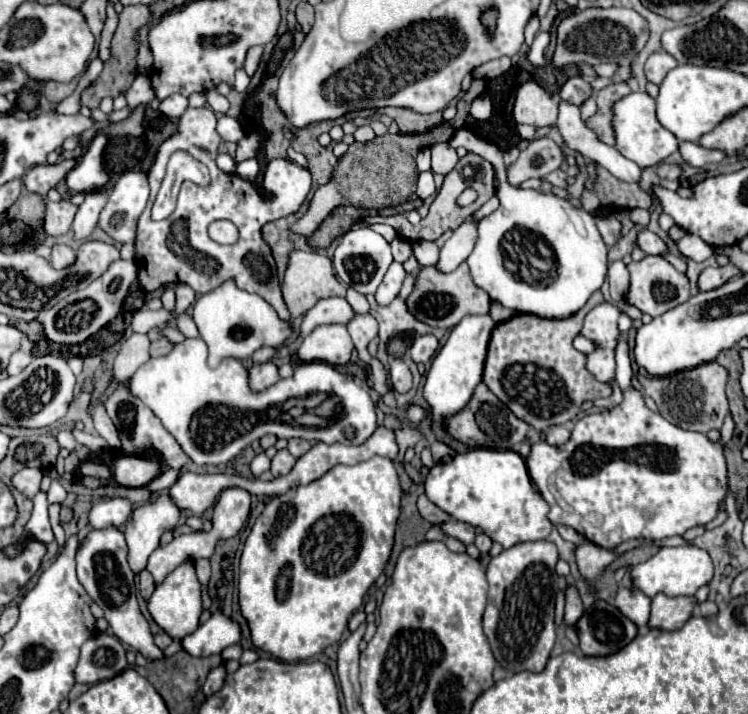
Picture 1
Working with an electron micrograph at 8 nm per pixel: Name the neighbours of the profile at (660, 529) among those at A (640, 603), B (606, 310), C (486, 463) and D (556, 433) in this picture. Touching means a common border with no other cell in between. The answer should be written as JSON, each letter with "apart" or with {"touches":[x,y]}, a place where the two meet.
{"A":"apart","B":{"touches":[617,346]},"C":{"touches":[539,492]},"D":{"touches":[560,444]}}

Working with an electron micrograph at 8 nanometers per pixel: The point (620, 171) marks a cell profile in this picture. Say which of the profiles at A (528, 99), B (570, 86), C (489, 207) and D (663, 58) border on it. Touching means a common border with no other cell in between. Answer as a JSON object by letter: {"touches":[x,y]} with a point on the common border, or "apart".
{"A":{"touches":[558,112]},"B":{"touches":[568,102]},"C":"apart","D":"apart"}

